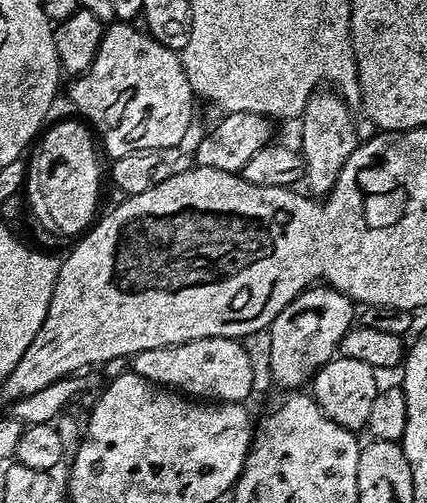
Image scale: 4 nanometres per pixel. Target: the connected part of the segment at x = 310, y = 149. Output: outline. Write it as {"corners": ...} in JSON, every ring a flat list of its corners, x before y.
{"corners":[[318,91,307,99,307,107,303,107,299,124,301,124,299,152,303,162,304,184,309,184,310,194,330,193,335,187,335,179,339,179,339,171,343,171,343,163,351,159,359,144,351,111,339,94]]}

